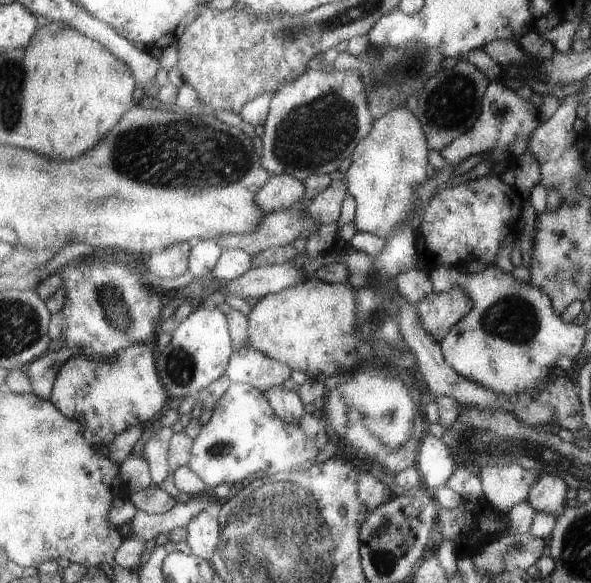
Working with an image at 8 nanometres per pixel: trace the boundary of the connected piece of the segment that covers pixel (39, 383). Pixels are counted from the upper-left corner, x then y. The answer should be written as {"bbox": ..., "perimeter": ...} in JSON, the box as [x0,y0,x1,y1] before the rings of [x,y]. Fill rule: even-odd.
{"bbox":[23,345,75,402],"perimeter":[[[57,345],[42,358],[27,364],[23,371],[30,380],[32,390],[39,397],[53,402],[56,376],[65,362],[75,355],[75,348]]]}

